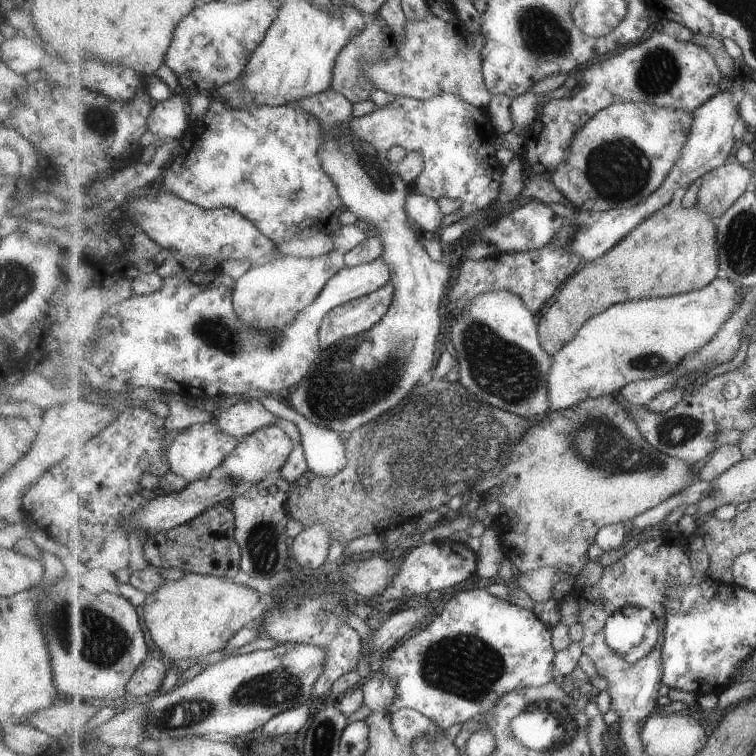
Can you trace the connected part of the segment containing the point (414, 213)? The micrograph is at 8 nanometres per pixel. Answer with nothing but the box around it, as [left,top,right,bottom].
[405,191,444,235]

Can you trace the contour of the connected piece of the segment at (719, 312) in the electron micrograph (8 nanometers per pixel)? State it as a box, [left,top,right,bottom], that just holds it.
[549,276,745,411]

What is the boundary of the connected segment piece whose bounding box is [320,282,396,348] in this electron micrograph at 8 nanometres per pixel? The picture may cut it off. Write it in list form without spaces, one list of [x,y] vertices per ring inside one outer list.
[[[392,282],[379,290],[353,299],[337,308],[324,318],[320,328],[320,346],[327,348],[341,342],[347,336],[369,332],[379,324],[392,307],[396,294]]]

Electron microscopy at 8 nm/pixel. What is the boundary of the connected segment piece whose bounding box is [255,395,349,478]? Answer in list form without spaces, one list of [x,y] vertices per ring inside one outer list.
[[[260,396],[259,398],[255,398],[258,402],[261,402],[269,412],[275,414],[275,416],[280,419],[290,420],[297,428],[299,433],[299,442],[301,443],[301,447],[303,448],[303,453],[307,458],[308,469],[319,476],[324,476],[327,478],[333,478],[337,476],[341,470],[345,470],[345,466],[347,466],[347,446],[345,446],[345,436],[340,435],[338,432],[334,430],[329,430],[328,428],[323,428],[322,426],[317,426],[312,422],[309,422],[305,416],[301,416],[301,414],[297,413],[293,408],[284,406],[281,402],[279,402],[279,398],[277,400],[273,399],[273,396]]]

